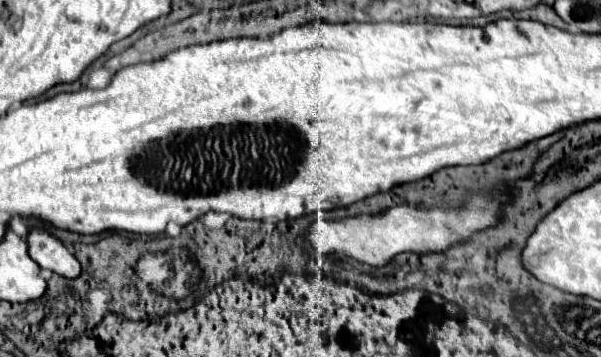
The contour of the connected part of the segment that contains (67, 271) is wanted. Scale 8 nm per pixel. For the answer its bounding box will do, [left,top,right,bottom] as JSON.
[27,227,81,277]

